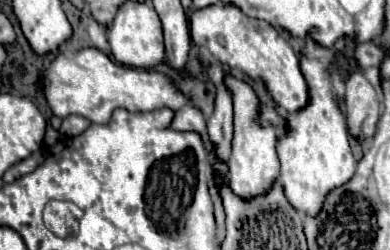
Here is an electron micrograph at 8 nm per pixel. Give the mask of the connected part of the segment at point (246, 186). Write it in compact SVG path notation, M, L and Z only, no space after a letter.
M225 72L223 78L225 86L233 98L233 142L231 142L231 158L229 158L229 182L235 194L243 198L251 198L255 194L265 194L271 184L279 176L279 158L275 150L277 142L277 128L275 126L261 126L259 124L259 110L261 102L255 90L241 78L235 78L231 72Z

